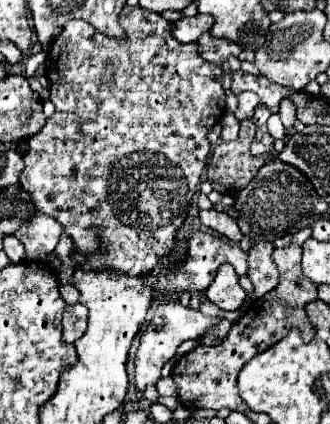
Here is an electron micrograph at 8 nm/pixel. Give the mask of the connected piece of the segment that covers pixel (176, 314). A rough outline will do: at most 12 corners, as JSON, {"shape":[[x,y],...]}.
{"shape":[[159,305],[141,333],[135,385],[155,385],[187,339],[205,335],[217,317]]}

